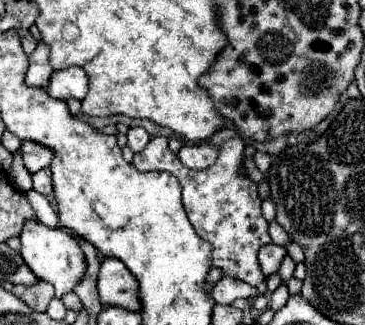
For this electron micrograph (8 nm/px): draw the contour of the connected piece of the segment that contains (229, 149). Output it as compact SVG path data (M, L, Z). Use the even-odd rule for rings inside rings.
M153 137L147 147L133 157L133 167L139 171L167 171L175 175L183 187L183 205L191 225L197 235L211 243L211 267L221 269L223 275L245 281L249 285L259 285L265 281L261 267L257 263L257 253L261 247L269 245L269 223L261 213L261 199L257 195L257 185L239 175L239 167L243 163L243 139L233 137L227 139L219 147L217 163L209 169L195 171L185 167L175 153L169 151L165 137Z

